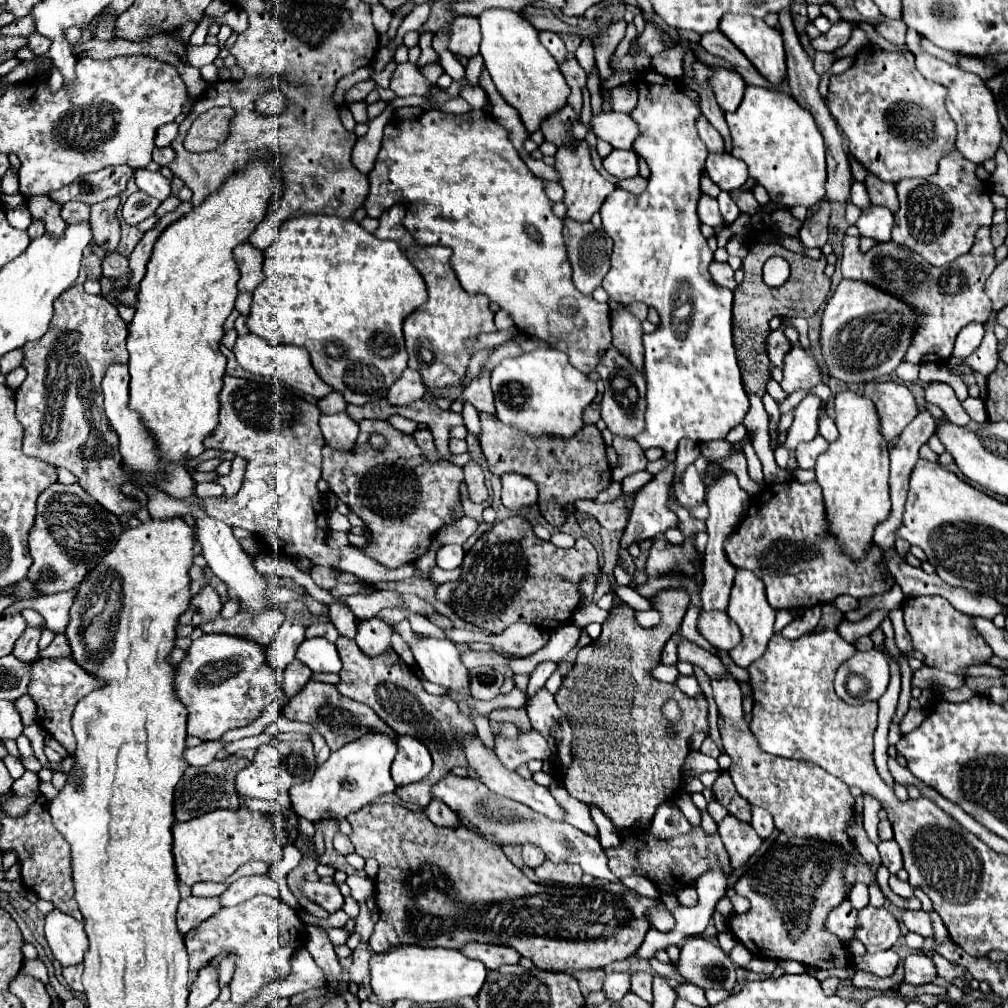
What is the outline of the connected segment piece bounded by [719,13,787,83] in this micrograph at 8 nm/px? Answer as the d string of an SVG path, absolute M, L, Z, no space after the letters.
M727 13L721 23L719 31L757 67L757 71L763 73L771 83L779 83L785 77L785 51L783 51L783 39L781 33L773 27L769 27L763 19L755 19L753 15L735 15Z

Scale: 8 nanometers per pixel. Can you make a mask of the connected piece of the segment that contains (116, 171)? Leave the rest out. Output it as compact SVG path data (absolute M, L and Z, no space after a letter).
M115 165L115 167L105 167L95 173L81 175L75 183L69 183L67 187L61 187L51 193L51 199L57 203L67 203L67 201L83 201L83 203L101 203L111 197L119 197L127 181L133 177L133 169L127 165Z

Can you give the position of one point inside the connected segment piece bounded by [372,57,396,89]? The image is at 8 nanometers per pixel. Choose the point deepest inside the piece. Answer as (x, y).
(383, 79)

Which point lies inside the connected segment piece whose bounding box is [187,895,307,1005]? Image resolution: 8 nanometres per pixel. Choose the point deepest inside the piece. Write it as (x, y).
(264, 936)

